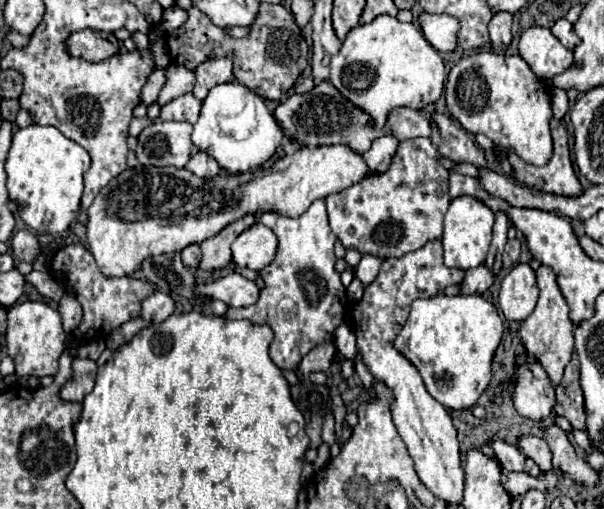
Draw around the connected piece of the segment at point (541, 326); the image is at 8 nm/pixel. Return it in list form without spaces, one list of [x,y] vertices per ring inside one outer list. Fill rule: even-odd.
[[[540,266],[536,270],[536,276],[538,276],[538,288],[540,288],[540,298],[538,298],[538,304],[534,308],[534,312],[522,322],[520,326],[520,338],[522,338],[522,344],[524,348],[528,350],[528,354],[532,354],[540,364],[542,368],[546,370],[552,386],[556,388],[562,380],[562,374],[564,374],[564,366],[568,364],[572,352],[574,352],[574,324],[570,320],[570,310],[568,310],[568,304],[556,284],[556,276],[554,272],[548,268],[548,266]]]

